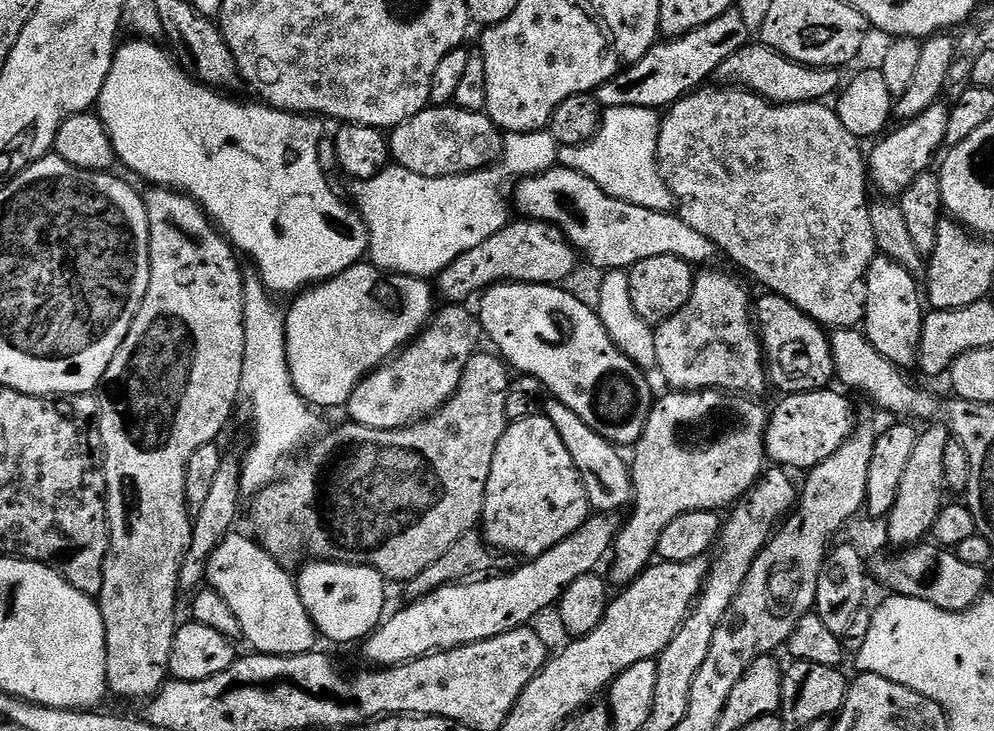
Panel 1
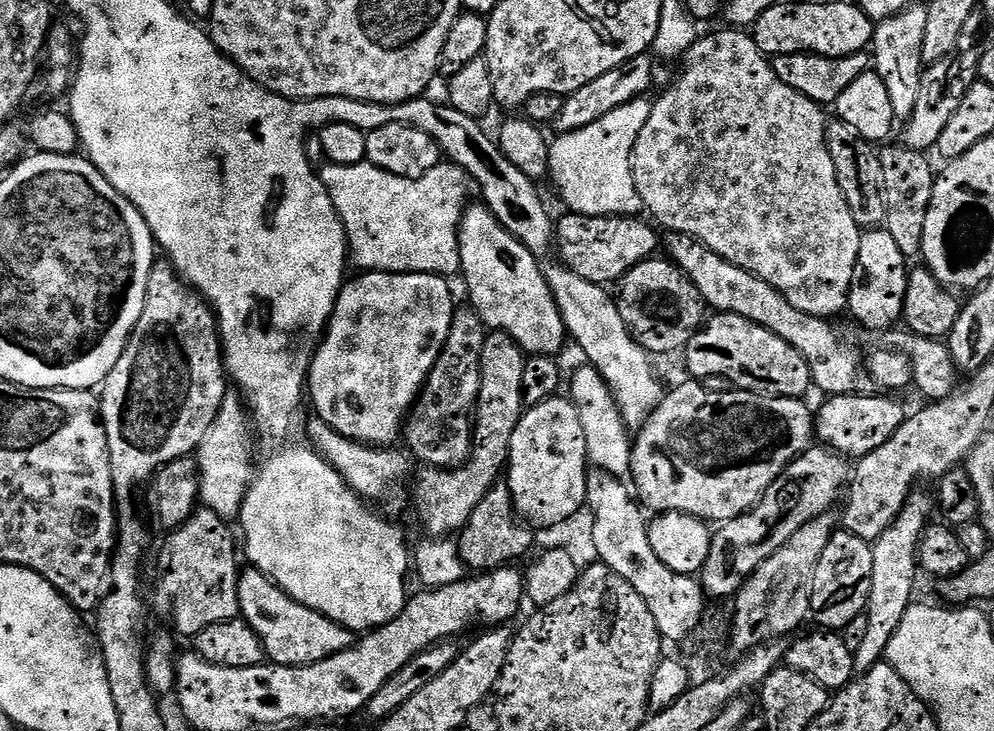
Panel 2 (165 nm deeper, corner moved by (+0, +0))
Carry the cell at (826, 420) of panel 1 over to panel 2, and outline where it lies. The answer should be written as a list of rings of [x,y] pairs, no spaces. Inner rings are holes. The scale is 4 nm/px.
[[[849,394],[846,396],[827,397],[820,412],[814,416],[814,436],[821,445],[845,458],[859,458],[878,450],[878,446],[890,442],[906,419],[904,404],[892,394]],[[853,456],[853,457],[852,457]]]

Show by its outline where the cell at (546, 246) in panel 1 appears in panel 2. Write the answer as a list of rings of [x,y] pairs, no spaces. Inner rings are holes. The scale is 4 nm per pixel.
[[[568,212],[554,224],[554,252],[560,263],[565,264],[578,278],[594,282],[601,286],[615,285],[634,266],[643,260],[653,259],[657,255],[656,247],[661,247],[662,236],[647,219],[634,216],[583,216],[577,212]]]

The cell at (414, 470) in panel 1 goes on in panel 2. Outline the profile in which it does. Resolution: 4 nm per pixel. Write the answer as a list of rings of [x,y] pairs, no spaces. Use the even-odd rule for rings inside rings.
[[[489,331],[484,338],[480,355],[480,393],[474,417],[472,454],[468,463],[460,468],[419,469],[416,485],[410,488],[420,524],[432,538],[444,538],[467,528],[470,514],[474,514],[478,502],[486,498],[489,490],[501,479],[510,454],[510,438],[514,438],[514,426],[518,426],[526,409],[522,402],[522,370],[526,353],[505,332]]]

